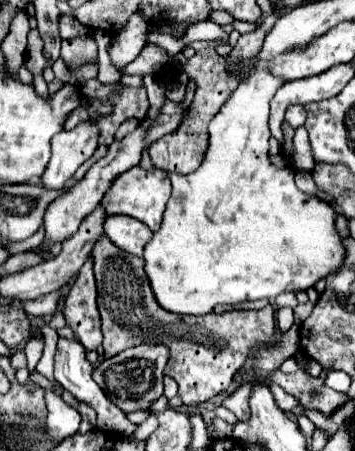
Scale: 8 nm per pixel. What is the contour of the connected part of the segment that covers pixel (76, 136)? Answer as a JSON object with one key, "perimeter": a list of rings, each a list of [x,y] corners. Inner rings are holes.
{"perimeter":[[[81,122],[69,132],[53,136],[53,156],[41,176],[41,182],[49,190],[61,190],[65,182],[77,172],[77,168],[89,160],[97,148],[99,130],[95,124]]]}

